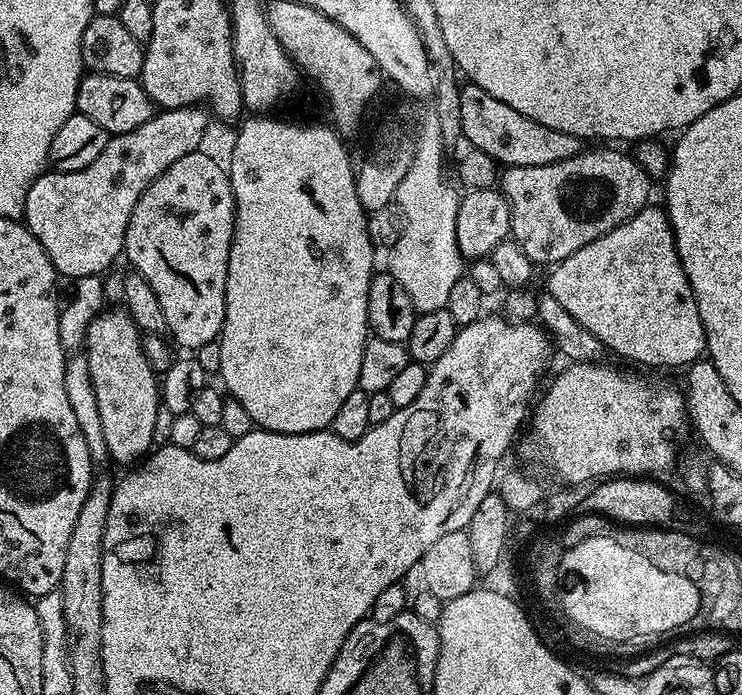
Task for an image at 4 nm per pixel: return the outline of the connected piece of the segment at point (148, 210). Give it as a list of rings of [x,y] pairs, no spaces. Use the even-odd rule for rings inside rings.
[[[197,150],[178,158],[174,166],[170,166],[157,178],[149,188],[138,198],[134,206],[134,214],[130,214],[130,222],[126,226],[123,255],[128,256],[131,267],[150,284],[158,303],[166,316],[167,335],[173,336],[184,348],[204,348],[207,344],[215,345],[220,339],[220,332],[224,329],[226,318],[226,278],[228,277],[228,263],[230,262],[230,246],[236,229],[236,199],[232,193],[232,178],[228,175],[225,165],[219,164],[212,156],[207,156],[204,150]]]

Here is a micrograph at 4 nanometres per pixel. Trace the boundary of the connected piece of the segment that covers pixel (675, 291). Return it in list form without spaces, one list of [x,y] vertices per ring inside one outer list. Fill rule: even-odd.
[[[663,207],[642,209],[634,214],[634,218],[570,254],[570,258],[560,261],[549,272],[552,273],[548,276],[547,295],[553,296],[565,308],[566,314],[570,314],[570,318],[586,326],[586,330],[600,340],[608,352],[617,352],[648,368],[680,369],[695,364],[705,355],[708,343],[702,318],[698,314],[698,302],[678,258],[676,239]]]

